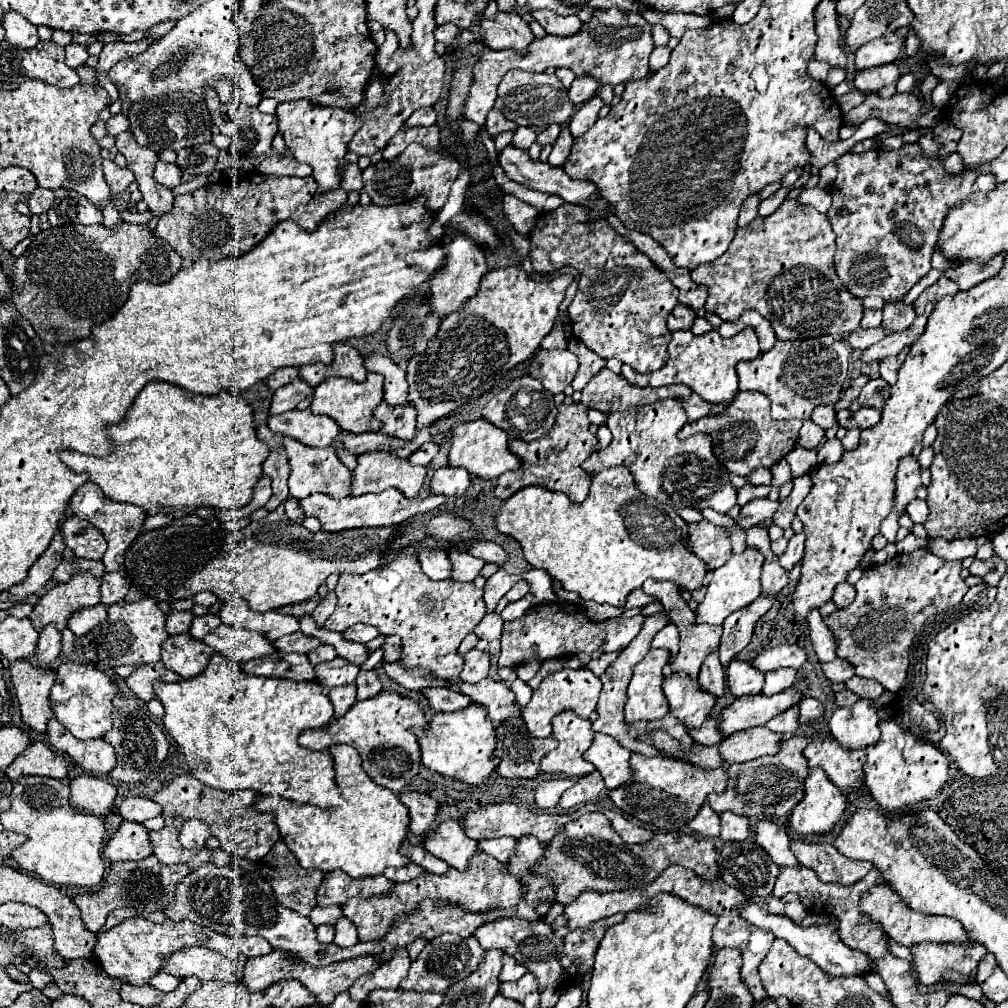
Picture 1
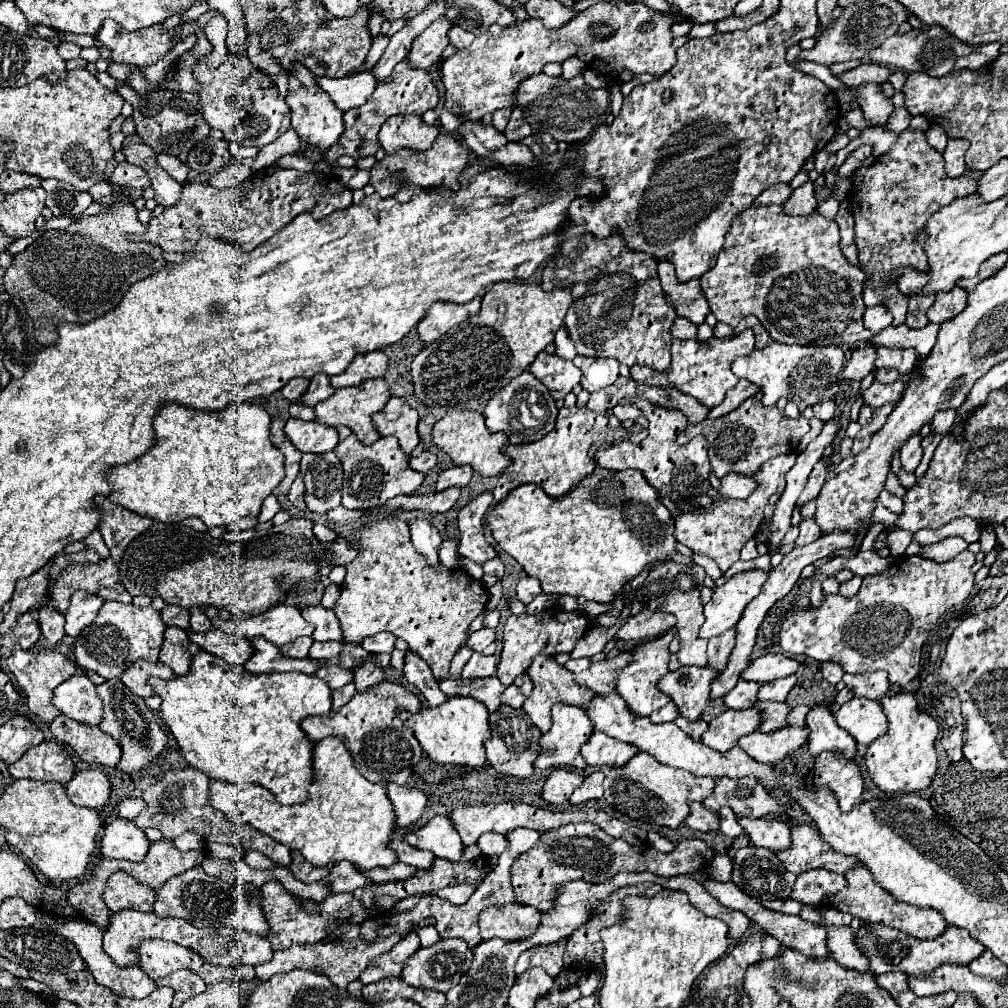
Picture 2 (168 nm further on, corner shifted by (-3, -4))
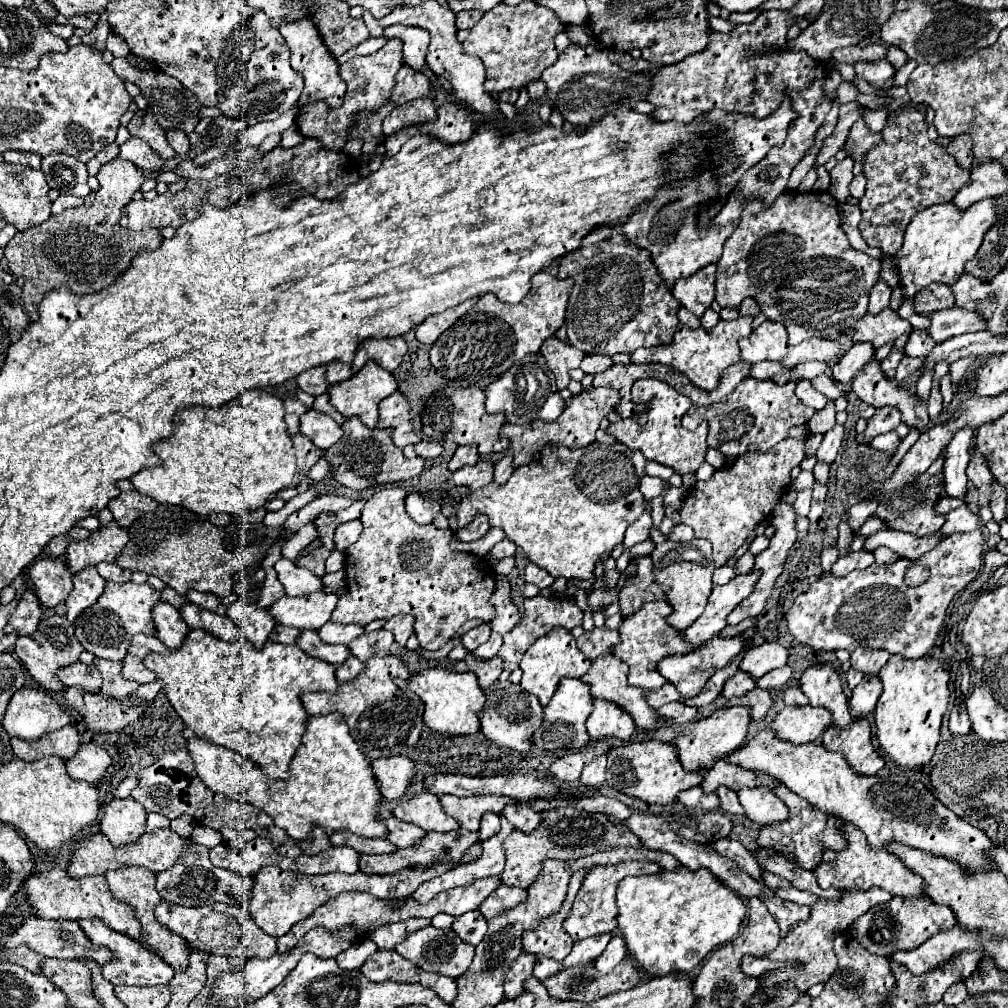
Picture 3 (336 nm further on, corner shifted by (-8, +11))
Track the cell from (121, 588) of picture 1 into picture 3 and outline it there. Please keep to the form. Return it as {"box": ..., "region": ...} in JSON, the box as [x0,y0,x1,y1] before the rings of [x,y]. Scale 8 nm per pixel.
{"box":[96,562,132,582],"region":[[[100,562],[100,564],[96,566],[96,570],[98,570],[98,574],[100,574],[104,580],[112,580],[112,582],[128,582],[128,580],[132,580],[132,572],[120,568],[118,564]]]}

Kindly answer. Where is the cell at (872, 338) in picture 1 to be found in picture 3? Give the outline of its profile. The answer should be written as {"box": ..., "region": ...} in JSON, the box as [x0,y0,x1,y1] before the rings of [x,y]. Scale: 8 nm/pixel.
{"box":[928,308,986,342],"region":[[[946,308],[940,312],[932,312],[928,336],[932,336],[934,342],[944,342],[952,336],[966,334],[966,332],[978,332],[986,330],[984,318],[978,312],[968,312],[962,308]]]}

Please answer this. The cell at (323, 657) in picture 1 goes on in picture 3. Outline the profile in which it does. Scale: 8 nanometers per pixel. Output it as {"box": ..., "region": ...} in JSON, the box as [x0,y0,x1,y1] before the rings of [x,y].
{"box":[318,622,364,646],"region":[[[326,622],[318,630],[318,636],[326,644],[344,644],[344,646],[348,646],[362,632],[364,632],[364,626],[358,626],[358,624],[334,624],[334,622]]]}

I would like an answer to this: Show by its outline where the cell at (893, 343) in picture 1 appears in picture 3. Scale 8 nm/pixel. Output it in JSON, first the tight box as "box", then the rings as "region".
{"box":[832,344,874,384],"region":[[[854,344],[832,368],[834,380],[848,384],[854,380],[854,376],[872,360],[874,348],[872,344]]]}

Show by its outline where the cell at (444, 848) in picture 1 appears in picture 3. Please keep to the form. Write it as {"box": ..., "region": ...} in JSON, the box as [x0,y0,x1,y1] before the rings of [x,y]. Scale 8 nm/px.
{"box":[394,792,460,832],"region":[[[424,792],[408,802],[400,802],[394,808],[394,816],[398,820],[420,826],[426,832],[452,832],[460,830],[460,824],[452,820],[446,812],[442,812],[440,798],[436,794]]]}

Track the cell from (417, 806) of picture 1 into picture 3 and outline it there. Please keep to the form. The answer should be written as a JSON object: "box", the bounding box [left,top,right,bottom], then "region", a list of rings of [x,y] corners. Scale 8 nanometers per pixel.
{"box":[370,756,418,802],"region":[[[390,756],[390,758],[372,760],[370,764],[376,780],[380,782],[382,796],[390,802],[404,800],[418,772],[414,762],[406,756]]]}

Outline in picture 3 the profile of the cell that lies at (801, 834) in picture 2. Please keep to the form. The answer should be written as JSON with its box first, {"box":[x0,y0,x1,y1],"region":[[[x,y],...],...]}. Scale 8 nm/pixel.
{"box":[756,784,848,870],"region":[[[778,784],[776,786],[776,796],[780,796],[780,800],[788,806],[790,810],[790,818],[778,824],[768,824],[760,830],[760,836],[756,838],[756,842],[764,848],[772,848],[776,852],[784,852],[784,854],[794,854],[798,858],[798,864],[806,870],[814,870],[816,868],[816,850],[834,850],[840,852],[846,848],[848,840],[844,840],[844,834],[840,832],[840,828],[836,826],[836,818],[834,816],[824,816],[822,812],[818,812],[816,808],[812,808],[812,804],[808,804],[806,800],[802,800],[800,796],[796,796],[794,792],[790,792],[786,786]]]}

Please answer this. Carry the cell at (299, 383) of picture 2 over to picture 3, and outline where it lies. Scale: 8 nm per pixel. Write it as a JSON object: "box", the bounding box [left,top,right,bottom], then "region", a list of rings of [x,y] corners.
{"box":[296,366,328,396],"region":[[[316,366],[312,370],[304,370],[302,374],[296,376],[296,384],[304,392],[308,392],[310,396],[320,396],[320,394],[324,394],[328,390],[324,372],[326,372],[326,366]]]}

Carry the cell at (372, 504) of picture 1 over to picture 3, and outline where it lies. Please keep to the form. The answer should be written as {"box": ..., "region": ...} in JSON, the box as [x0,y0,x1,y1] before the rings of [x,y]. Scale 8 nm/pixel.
{"box":[446,462,494,490],"region":[[[478,462],[474,466],[464,466],[452,474],[452,478],[446,480],[446,488],[450,486],[468,486],[470,490],[478,490],[486,484],[490,484],[494,472],[494,464],[490,462]]]}

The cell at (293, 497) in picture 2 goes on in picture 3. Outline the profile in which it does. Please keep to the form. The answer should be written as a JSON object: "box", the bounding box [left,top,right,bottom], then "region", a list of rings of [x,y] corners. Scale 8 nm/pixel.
{"box":[292,434,322,474],"region":[[[296,434],[292,438],[294,442],[294,452],[296,452],[296,464],[298,464],[298,470],[302,474],[308,474],[310,468],[316,464],[316,460],[320,458],[322,450],[316,448],[304,434]]]}

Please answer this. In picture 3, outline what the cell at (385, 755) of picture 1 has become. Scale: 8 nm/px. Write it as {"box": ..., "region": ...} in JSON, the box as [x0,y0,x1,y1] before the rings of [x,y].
{"box":[300,654,424,760],"region":[[[376,654],[366,662],[364,670],[354,680],[340,684],[336,692],[310,692],[302,694],[300,700],[308,716],[328,714],[330,710],[342,712],[346,724],[350,726],[354,742],[370,760],[394,756],[400,752],[400,746],[414,746],[420,740],[424,728],[422,700],[412,692],[402,692],[393,680],[407,680],[410,677],[407,669],[405,663],[392,654]]]}

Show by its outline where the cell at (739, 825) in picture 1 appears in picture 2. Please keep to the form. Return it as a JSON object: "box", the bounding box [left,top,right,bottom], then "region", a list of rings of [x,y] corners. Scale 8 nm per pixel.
{"box":[719,807,743,837],"region":[[[721,807],[719,809],[719,821],[721,821],[721,831],[729,837],[739,837],[743,833],[743,829],[737,823],[737,815],[729,809],[729,807]]]}

